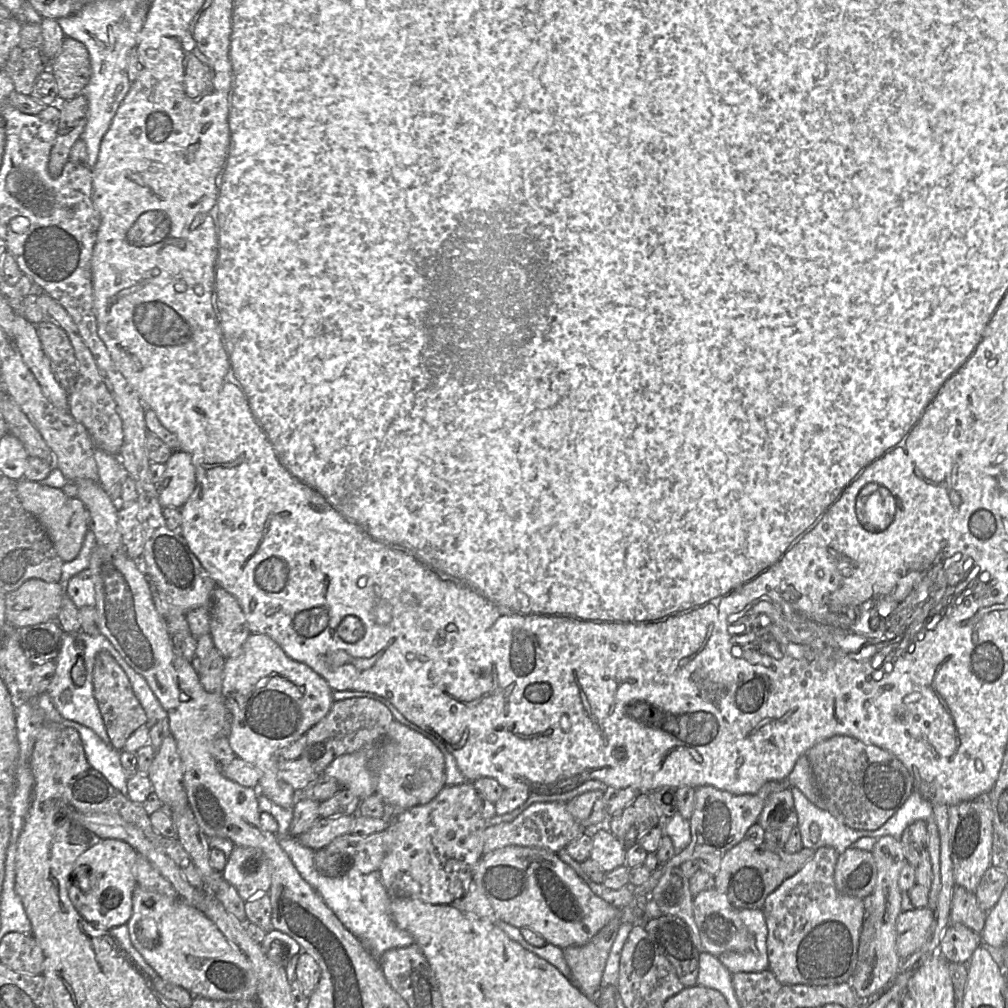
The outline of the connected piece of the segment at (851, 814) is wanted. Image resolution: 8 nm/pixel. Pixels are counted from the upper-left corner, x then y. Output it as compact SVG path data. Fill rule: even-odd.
M835 735L806 753L826 810L856 830L877 830L904 804L914 790L913 777L891 752L856 738Z

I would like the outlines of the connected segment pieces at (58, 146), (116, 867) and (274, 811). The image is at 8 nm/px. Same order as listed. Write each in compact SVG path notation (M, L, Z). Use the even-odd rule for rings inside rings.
M79 95L61 102L58 105L61 115L57 137L48 161L48 171L52 177L61 175L69 161L71 149L80 139L88 121L88 101L85 96Z
M99 839L74 862L68 876L68 895L78 913L101 930L127 924L132 915L132 894L138 885L134 865L139 853L118 839Z
M259 792L257 801L259 812L271 814L277 821L278 830L276 836L278 843L301 877L321 896L341 923L360 940L375 958L379 958L388 949L406 947L414 943L412 935L399 928L392 917L392 898L382 883L379 870L369 874L347 874L342 877L323 875L315 866L315 851L303 846L298 837L288 834L293 818L292 808L281 807Z

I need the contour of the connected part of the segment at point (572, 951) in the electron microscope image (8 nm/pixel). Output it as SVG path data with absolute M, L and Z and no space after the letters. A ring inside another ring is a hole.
M618 914L585 945L563 949L572 982L590 999L595 999L601 988L604 968L621 924Z

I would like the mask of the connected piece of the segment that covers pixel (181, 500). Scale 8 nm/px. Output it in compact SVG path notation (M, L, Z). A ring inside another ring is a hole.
M184 450L171 455L166 469L157 484L158 499L162 508L181 509L191 497L196 486L196 472L189 453Z

